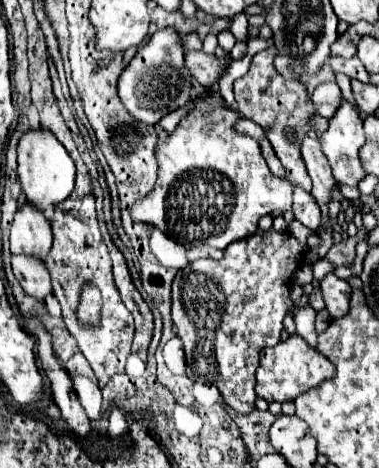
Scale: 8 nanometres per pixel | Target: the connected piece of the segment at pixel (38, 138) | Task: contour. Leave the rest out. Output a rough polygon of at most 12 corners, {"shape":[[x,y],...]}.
{"shape":[[48,129],[18,141],[18,177],[34,207],[58,205],[76,167]]}

